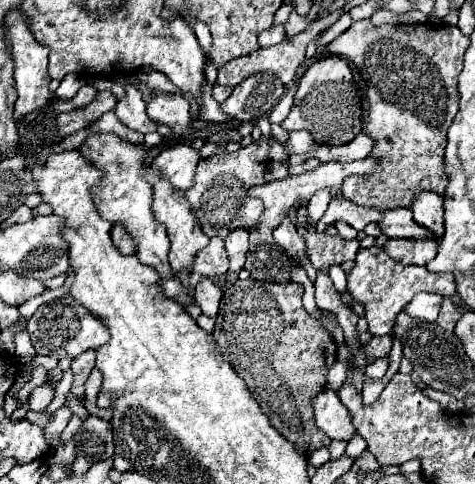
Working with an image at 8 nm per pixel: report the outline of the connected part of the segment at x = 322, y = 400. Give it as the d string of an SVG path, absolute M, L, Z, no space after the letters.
M323 389L313 399L313 415L315 425L331 439L349 441L357 433L351 423L351 413L347 411L347 407L341 403L333 389Z

